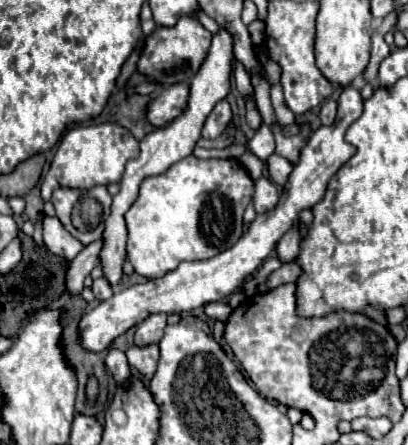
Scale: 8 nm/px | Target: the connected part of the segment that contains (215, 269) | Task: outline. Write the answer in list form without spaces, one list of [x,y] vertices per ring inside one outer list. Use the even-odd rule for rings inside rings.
[[[345,87],[339,95],[337,101],[337,121],[329,127],[319,127],[309,139],[307,145],[301,151],[299,163],[293,167],[293,173],[289,175],[289,181],[285,183],[283,195],[277,203],[277,209],[257,215],[257,219],[249,225],[247,233],[231,247],[225,249],[223,253],[203,259],[203,261],[191,261],[191,263],[181,263],[177,269],[169,271],[163,277],[151,279],[143,285],[131,285],[119,293],[115,293],[111,299],[101,301],[93,311],[85,313],[79,329],[81,329],[81,339],[83,347],[91,351],[103,351],[111,347],[115,337],[125,333],[129,327],[141,323],[149,313],[189,313],[197,307],[203,307],[211,301],[221,301],[223,297],[229,297],[235,293],[249,275],[253,275],[263,261],[275,251],[277,241],[295,225],[299,219],[299,213],[303,209],[311,209],[325,193],[329,177],[337,173],[337,169],[353,155],[353,145],[345,141],[345,131],[347,127],[363,113],[363,99],[357,89]]]

